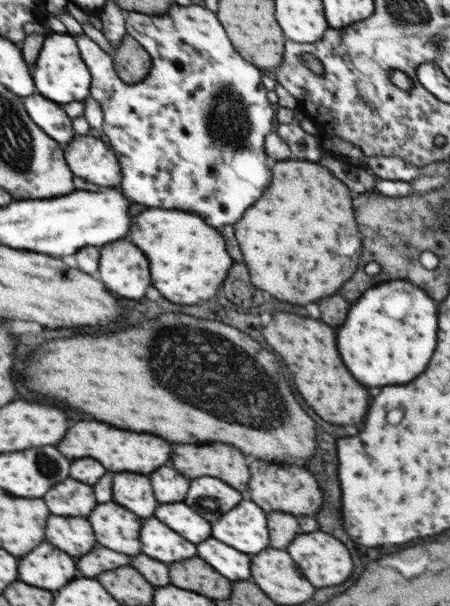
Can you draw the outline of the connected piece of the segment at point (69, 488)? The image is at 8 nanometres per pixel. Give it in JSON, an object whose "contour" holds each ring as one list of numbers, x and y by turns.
{"contour":[[67,478,67,482,59,482,47,498,43,498,51,510,55,510,57,516,83,516,87,518,91,510,97,506,93,488,87,484,81,484,73,478]]}

